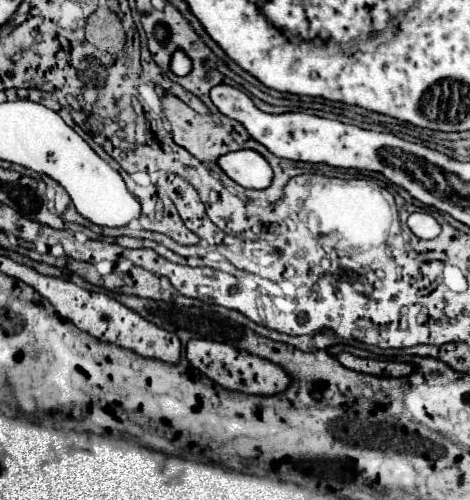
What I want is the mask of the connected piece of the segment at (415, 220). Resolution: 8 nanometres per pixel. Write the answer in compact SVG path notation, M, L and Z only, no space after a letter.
M413 212L407 220L411 232L423 240L435 239L441 233L441 226L428 212Z

